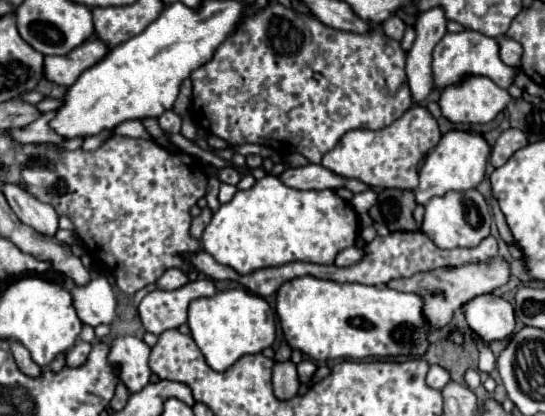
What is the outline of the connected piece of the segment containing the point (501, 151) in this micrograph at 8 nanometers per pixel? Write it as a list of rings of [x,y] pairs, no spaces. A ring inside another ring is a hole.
[[[508,129],[508,131],[504,131],[496,139],[496,143],[492,147],[492,155],[490,155],[492,165],[494,167],[504,165],[514,151],[518,151],[518,149],[522,149],[526,145],[528,145],[528,139],[526,139],[526,135],[520,129]]]

